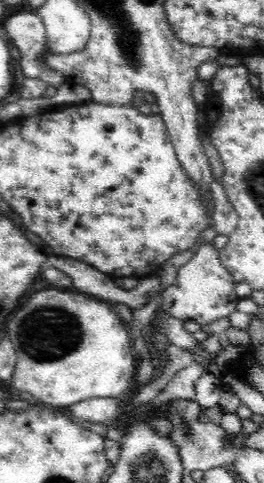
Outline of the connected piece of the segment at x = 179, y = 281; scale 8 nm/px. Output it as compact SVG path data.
M204 243L186 265L179 269L175 282L163 291L160 308L183 322L212 323L237 310L240 297L235 293L236 284L233 275L223 266L219 250L213 243Z

